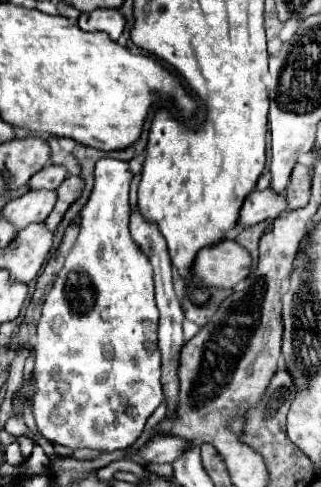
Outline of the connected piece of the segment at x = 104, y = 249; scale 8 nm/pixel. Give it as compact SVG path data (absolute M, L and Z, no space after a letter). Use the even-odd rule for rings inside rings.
M101 158L95 164L95 186L93 192L87 200L87 204L81 210L81 228L79 228L79 236L73 244L73 250L69 252L65 266L61 268L61 272L57 274L57 280L51 288L51 292L47 294L47 300L43 304L43 316L39 320L39 328L37 334L33 338L33 348L35 348L35 382L37 382L37 390L33 394L33 416L39 428L39 434L49 440L49 442L57 442L63 446L71 446L71 448L97 448L103 452L113 452L117 448L129 448L143 432L147 418L153 414L153 410L161 404L163 400L163 390L161 390L161 382L159 382L159 368L161 368L161 356L157 350L157 324L159 324L159 310L155 304L155 294L153 294L153 270L151 264L147 260L147 256L143 254L143 250L135 244L131 230L129 230L129 214L131 214L131 206L129 206L129 182L131 182L131 170L129 164L117 158Z

